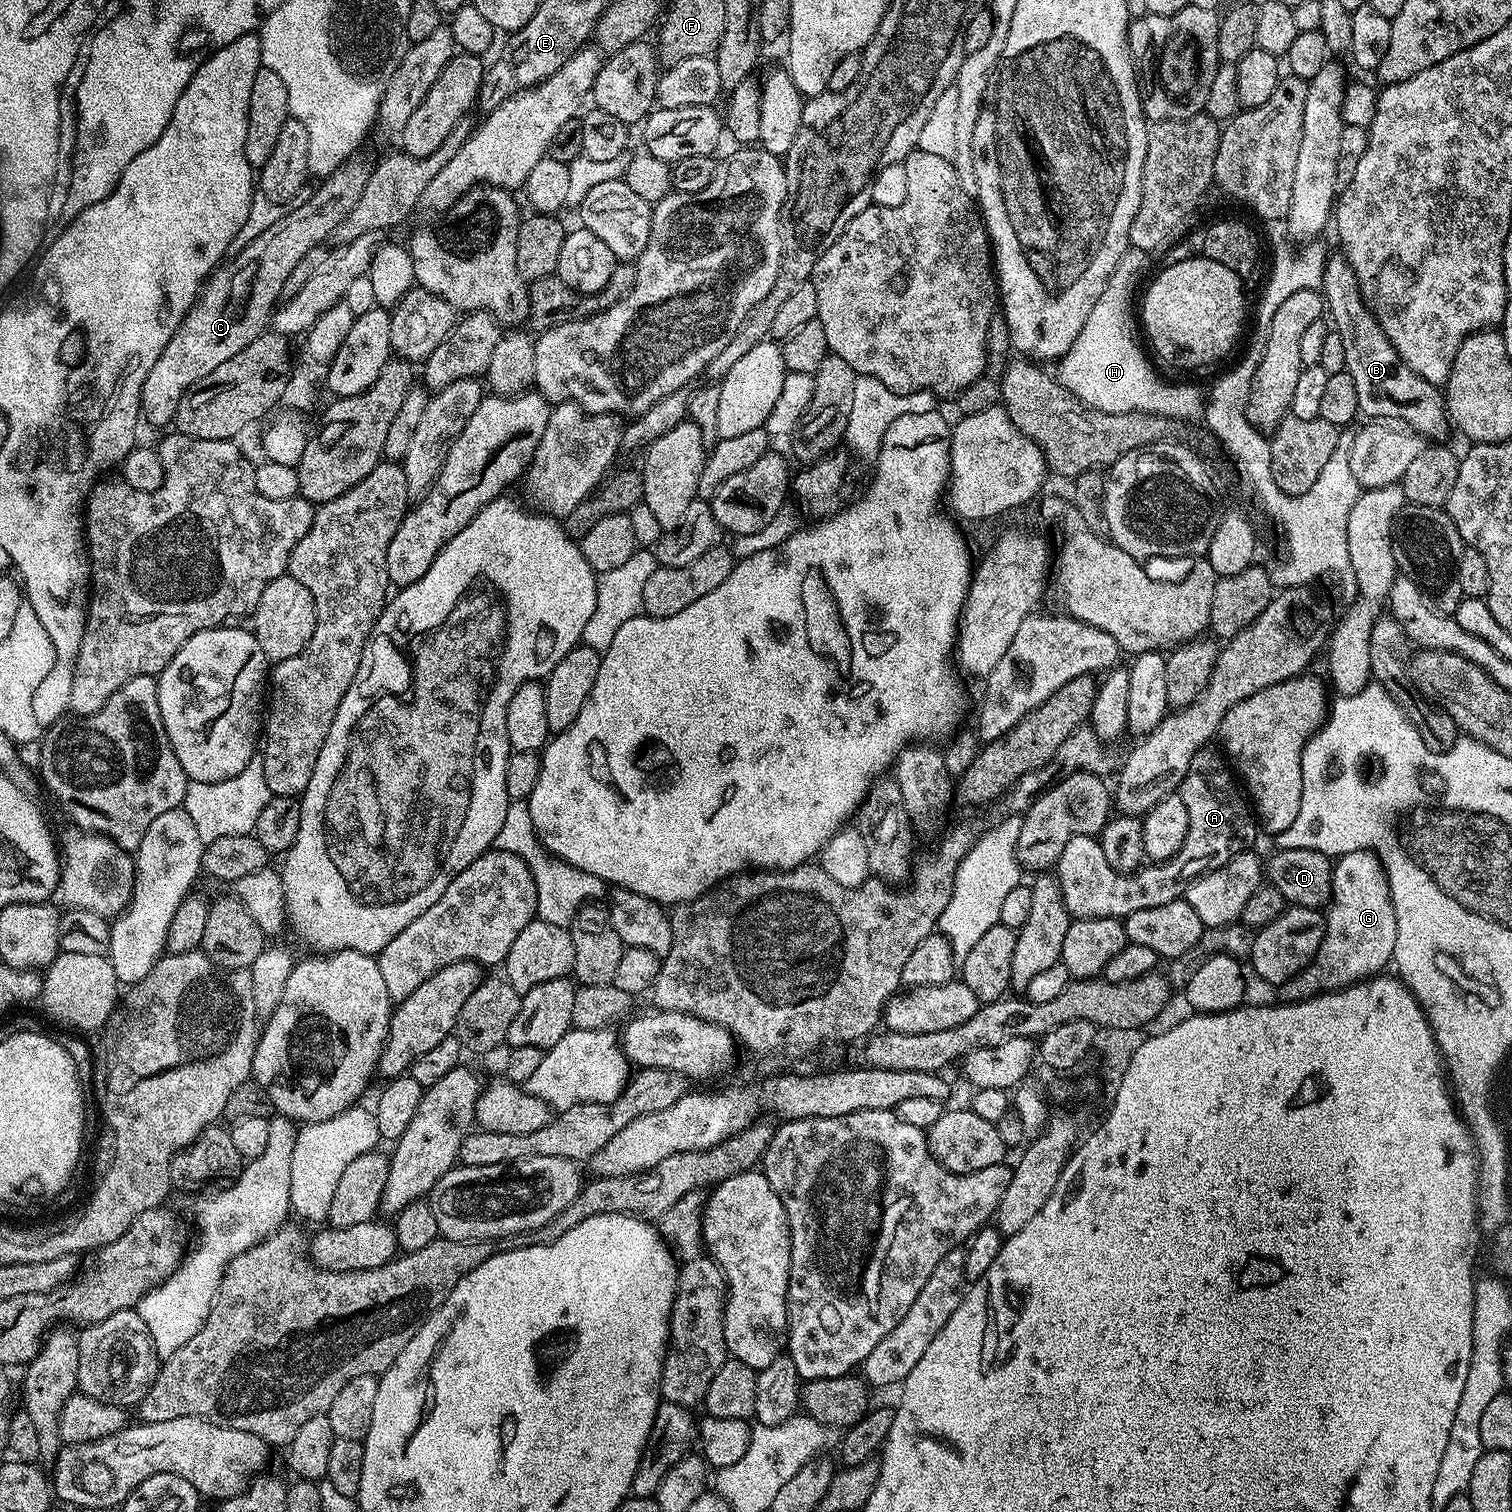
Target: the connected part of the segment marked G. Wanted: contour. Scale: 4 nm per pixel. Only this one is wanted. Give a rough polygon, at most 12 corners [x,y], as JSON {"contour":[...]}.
{"contour":[[1375,852],[1333,863],[1322,946],[1281,1001],[1392,964],[1392,892]]}

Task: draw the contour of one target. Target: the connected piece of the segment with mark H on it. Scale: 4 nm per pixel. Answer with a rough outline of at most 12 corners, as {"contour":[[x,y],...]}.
{"contour":[[1145,257],[1110,274],[1058,379],[1083,404],[1169,421],[1201,415],[1192,384],[1167,384],[1132,329]]}

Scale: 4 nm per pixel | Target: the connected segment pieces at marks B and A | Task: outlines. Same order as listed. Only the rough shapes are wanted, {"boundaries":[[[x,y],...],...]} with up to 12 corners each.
{"boundaries":[[[1342,254],[1322,295],[1360,412],[1446,435],[1445,393],[1402,362]],[[1200,748],[1170,860],[1119,872],[1097,837],[1056,859],[1069,917],[1123,918],[1181,899],[1258,833],[1229,761]]]}

